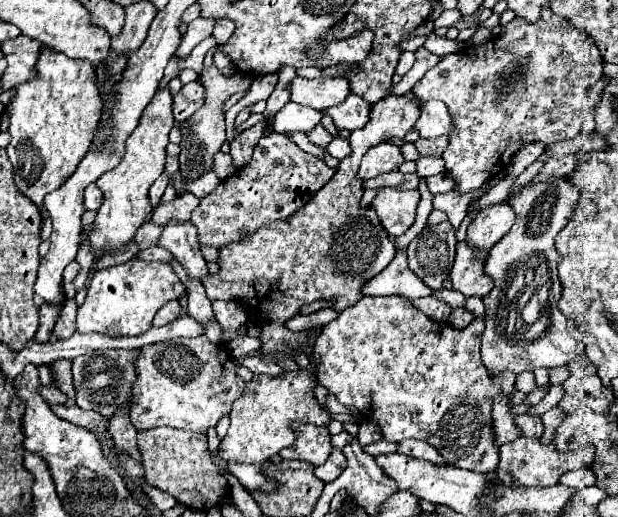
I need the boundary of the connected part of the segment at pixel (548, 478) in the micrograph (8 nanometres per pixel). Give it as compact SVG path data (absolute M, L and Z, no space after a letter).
M516 439L512 443L502 445L500 449L500 465L496 477L510 485L510 487L550 487L556 485L560 475L572 471L572 469L582 469L590 467L594 461L594 449L586 451L574 451L574 453L558 453L554 449L554 443L542 445L538 439Z

